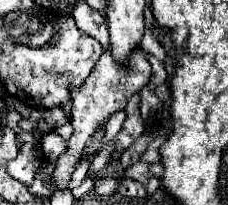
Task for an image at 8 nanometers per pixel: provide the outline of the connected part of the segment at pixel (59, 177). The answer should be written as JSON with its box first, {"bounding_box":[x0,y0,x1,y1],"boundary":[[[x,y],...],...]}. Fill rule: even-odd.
{"bounding_box":[51,47,151,189],"boundary":[[[107,47],[101,55],[101,59],[97,61],[97,65],[93,67],[91,75],[71,91],[71,97],[73,97],[73,111],[71,111],[71,123],[75,127],[71,139],[69,139],[69,147],[67,151],[59,157],[57,161],[57,167],[55,167],[55,173],[51,175],[51,181],[57,185],[57,189],[65,189],[69,179],[71,179],[71,173],[73,173],[73,165],[75,161],[81,157],[83,153],[83,147],[87,143],[87,139],[93,135],[93,131],[97,131],[97,127],[105,125],[107,119],[115,113],[115,111],[121,111],[125,109],[127,101],[131,99],[133,93],[141,91],[147,81],[151,79],[151,65],[147,61],[149,53],[143,51],[141,47],[133,49],[129,53],[129,59],[127,63],[117,63],[111,55],[111,49]]]}

